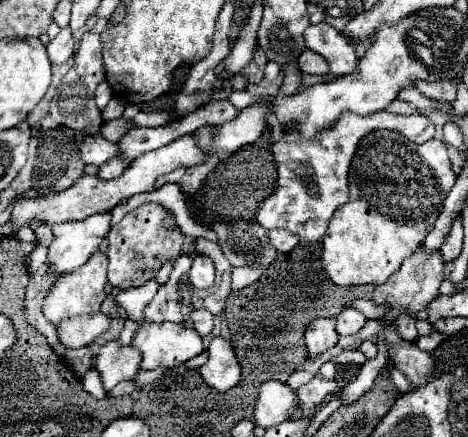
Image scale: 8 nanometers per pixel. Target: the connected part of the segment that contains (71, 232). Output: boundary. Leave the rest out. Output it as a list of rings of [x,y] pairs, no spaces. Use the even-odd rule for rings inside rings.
[[[110,211],[108,213],[102,213],[102,215],[92,215],[90,219],[84,219],[84,221],[70,221],[70,223],[60,223],[60,225],[54,225],[52,227],[52,233],[54,233],[54,241],[52,245],[48,247],[48,261],[46,265],[42,265],[36,273],[30,275],[30,285],[26,289],[26,315],[28,315],[28,323],[32,327],[36,327],[50,343],[53,351],[59,357],[65,357],[67,348],[58,341],[58,335],[56,335],[56,327],[44,319],[42,315],[42,301],[48,293],[48,289],[52,287],[52,283],[62,275],[62,273],[70,273],[74,269],[78,269],[80,265],[84,265],[88,261],[88,257],[100,247],[102,239],[106,237],[106,233],[110,231]]]

